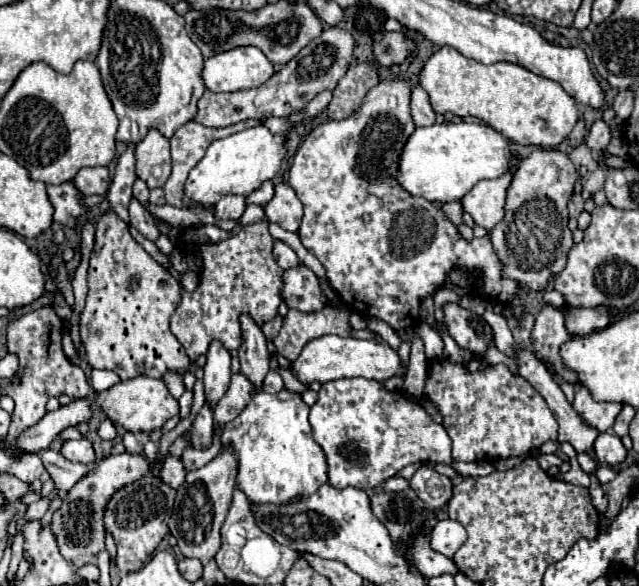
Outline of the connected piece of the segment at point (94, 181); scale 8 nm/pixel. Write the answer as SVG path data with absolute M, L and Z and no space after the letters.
M103 166L83 168L73 178L73 184L81 194L107 194L107 190L109 190L107 178L109 178L109 172Z

